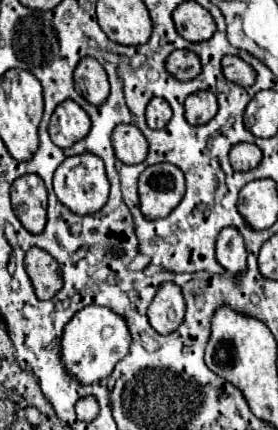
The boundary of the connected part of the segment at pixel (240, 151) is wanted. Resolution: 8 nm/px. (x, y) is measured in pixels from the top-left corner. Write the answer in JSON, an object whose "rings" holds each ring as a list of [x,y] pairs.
{"rings":[[[240,143],[236,147],[232,147],[230,151],[230,163],[234,167],[234,171],[250,171],[256,169],[262,161],[262,151],[256,145],[248,145],[248,143]]]}

